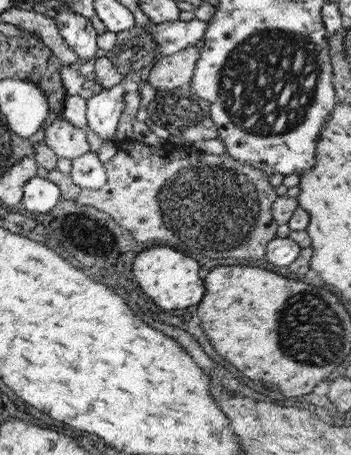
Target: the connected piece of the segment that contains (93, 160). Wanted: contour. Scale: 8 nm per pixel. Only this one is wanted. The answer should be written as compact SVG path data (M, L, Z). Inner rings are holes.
M86 152L70 161L69 177L80 189L100 188L106 180L103 164L98 161L96 153Z

